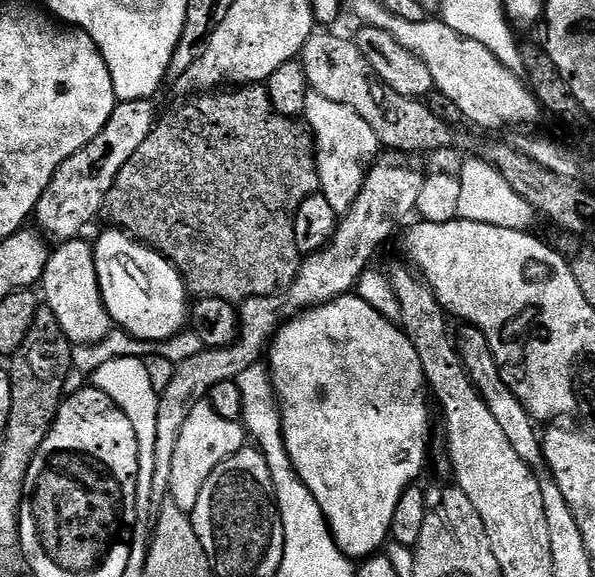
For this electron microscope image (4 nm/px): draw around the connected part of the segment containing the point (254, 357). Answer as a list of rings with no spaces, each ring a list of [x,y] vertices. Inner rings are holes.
[[[375,164],[366,174],[356,203],[339,220],[336,235],[318,253],[309,254],[303,260],[296,279],[286,289],[270,297],[253,297],[241,302],[238,315],[238,339],[229,349],[203,348],[196,359],[177,366],[174,378],[161,390],[156,415],[155,467],[151,475],[149,504],[161,507],[166,504],[170,492],[172,455],[176,449],[176,439],[192,411],[201,401],[209,398],[216,383],[237,381],[240,371],[259,364],[269,350],[278,330],[299,313],[326,305],[337,297],[345,297],[357,286],[363,272],[368,269],[370,260],[378,253],[378,248],[398,229],[398,224],[409,213],[416,210],[416,199],[420,196],[423,174],[409,169],[406,165]]]

